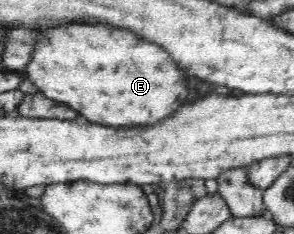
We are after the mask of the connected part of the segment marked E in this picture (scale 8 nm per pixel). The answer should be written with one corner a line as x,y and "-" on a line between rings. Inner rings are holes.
73,24
41,30
32,61
24,70
34,87
48,99
66,104
84,120
111,128
147,128
178,111
188,97
187,75
158,44
146,41
129,29
104,25

